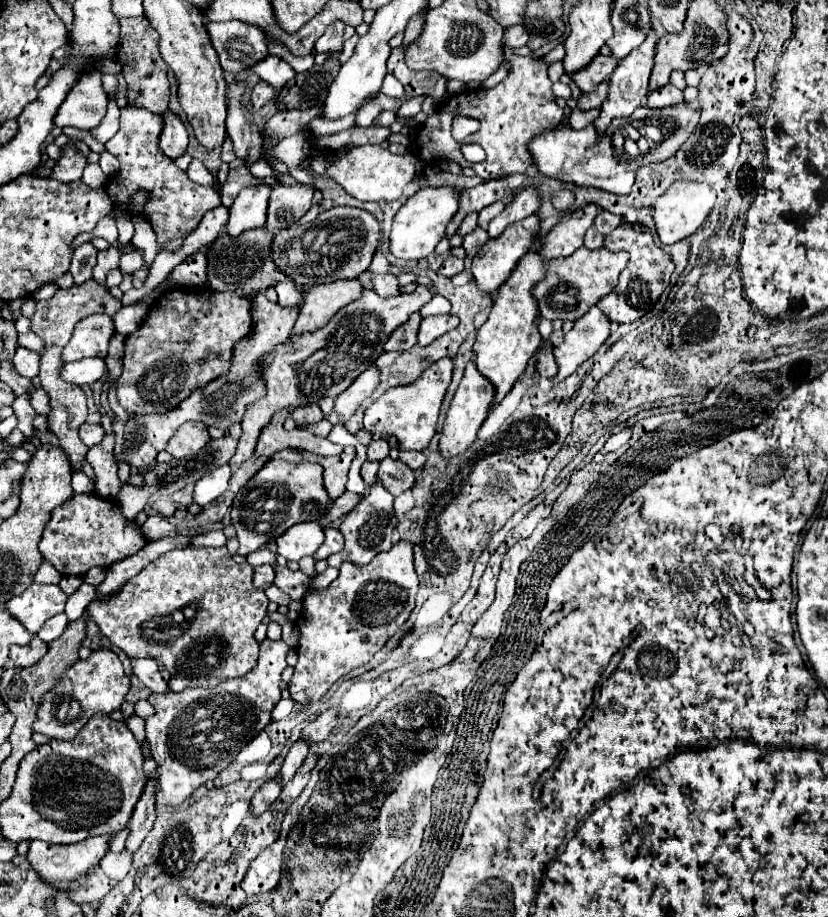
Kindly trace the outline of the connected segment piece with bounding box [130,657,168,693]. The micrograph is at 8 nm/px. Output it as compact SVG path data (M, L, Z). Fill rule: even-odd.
M150 657L146 659L130 659L130 665L132 665L132 671L134 675L148 687L152 689L154 693L166 693L168 691L168 685L166 681L162 679L160 671L158 671L158 663Z

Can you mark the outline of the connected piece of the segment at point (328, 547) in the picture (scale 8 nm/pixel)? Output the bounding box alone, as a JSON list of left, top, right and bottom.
[314,527,344,559]

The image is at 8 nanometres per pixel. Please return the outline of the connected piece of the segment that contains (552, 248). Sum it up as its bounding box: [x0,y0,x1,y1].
[538,203,598,261]

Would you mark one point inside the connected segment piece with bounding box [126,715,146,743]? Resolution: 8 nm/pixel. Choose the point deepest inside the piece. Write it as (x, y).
(135, 723)

